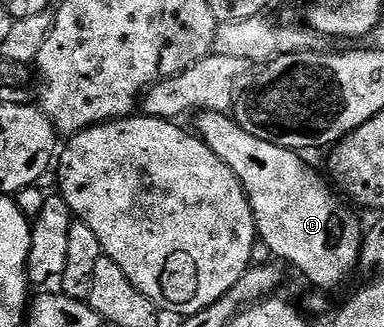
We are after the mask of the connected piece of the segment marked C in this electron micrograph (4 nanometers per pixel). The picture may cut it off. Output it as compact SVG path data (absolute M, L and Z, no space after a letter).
M202 113L199 118L197 136L213 151L216 159L220 159L234 172L244 187L246 198L252 207L254 226L258 228L257 240L266 244L267 251L274 256L271 258L299 269L314 284L315 290L331 291L330 289L340 288L349 279L350 272L353 274L357 270L362 254L364 225L358 222L357 215L353 213L355 210L335 192L325 176L322 178L302 158L305 156L301 152L276 147L276 143L248 135L248 131L244 131L244 127L240 127L230 113Z

